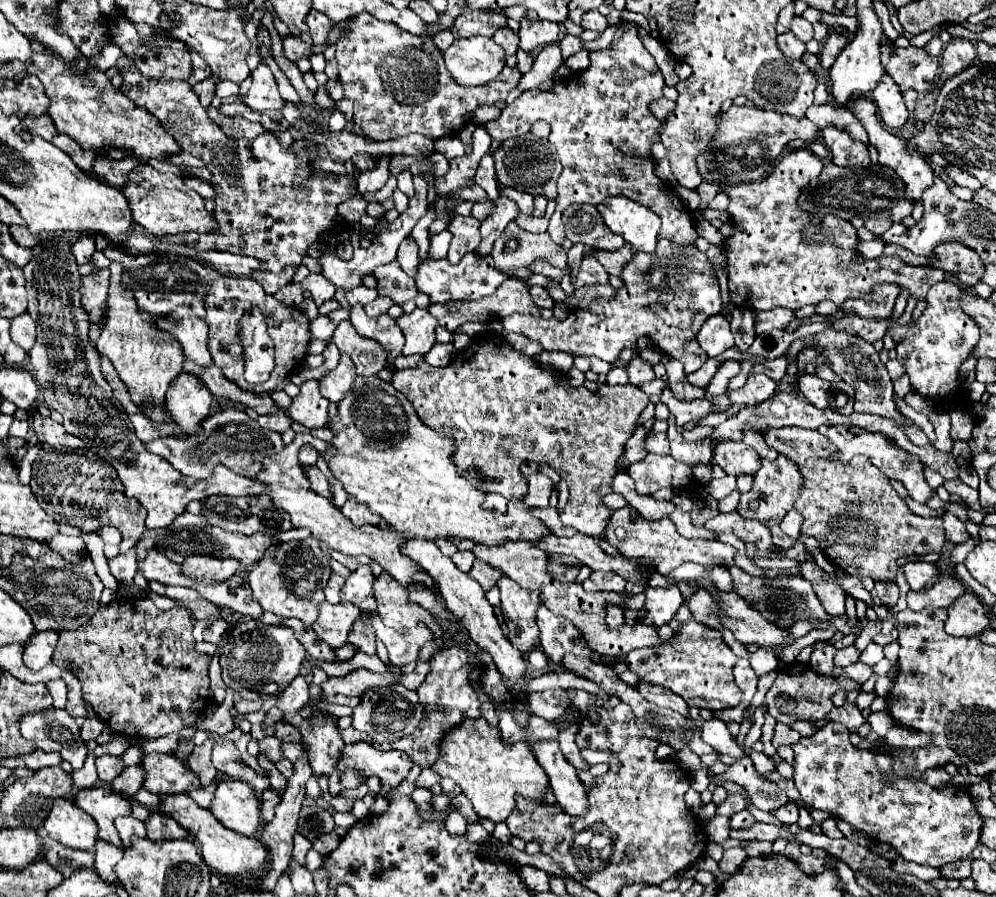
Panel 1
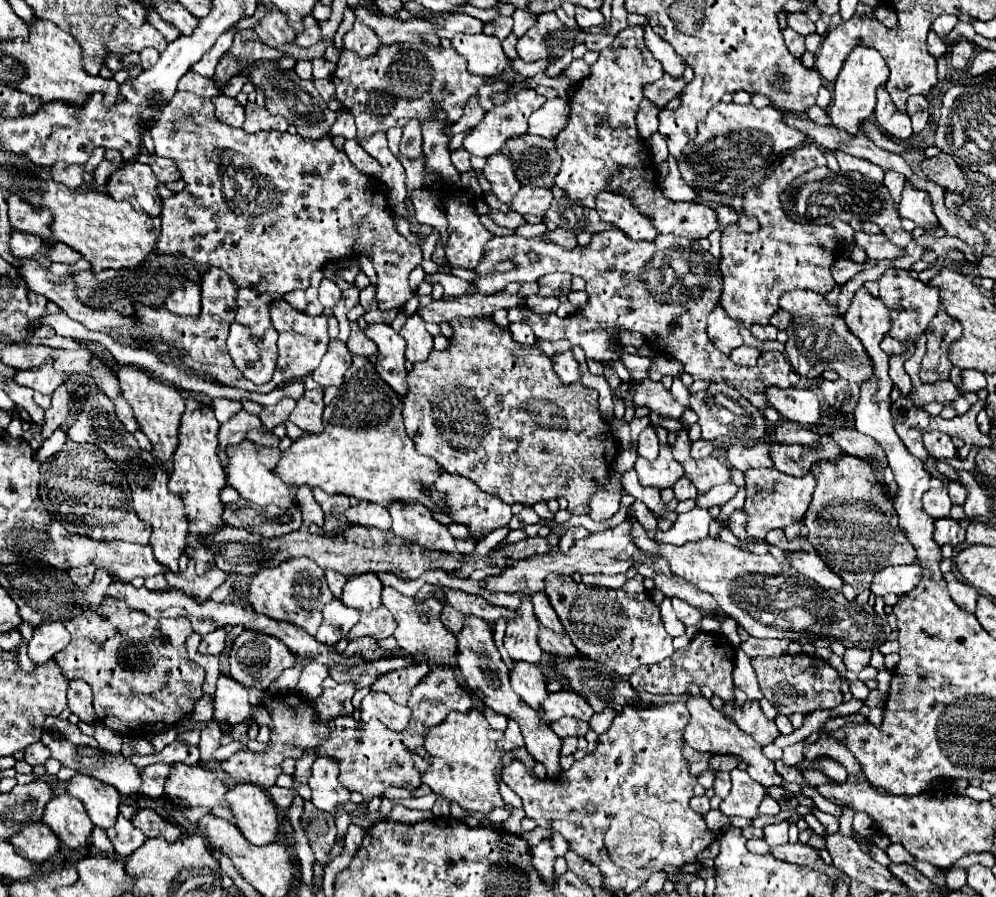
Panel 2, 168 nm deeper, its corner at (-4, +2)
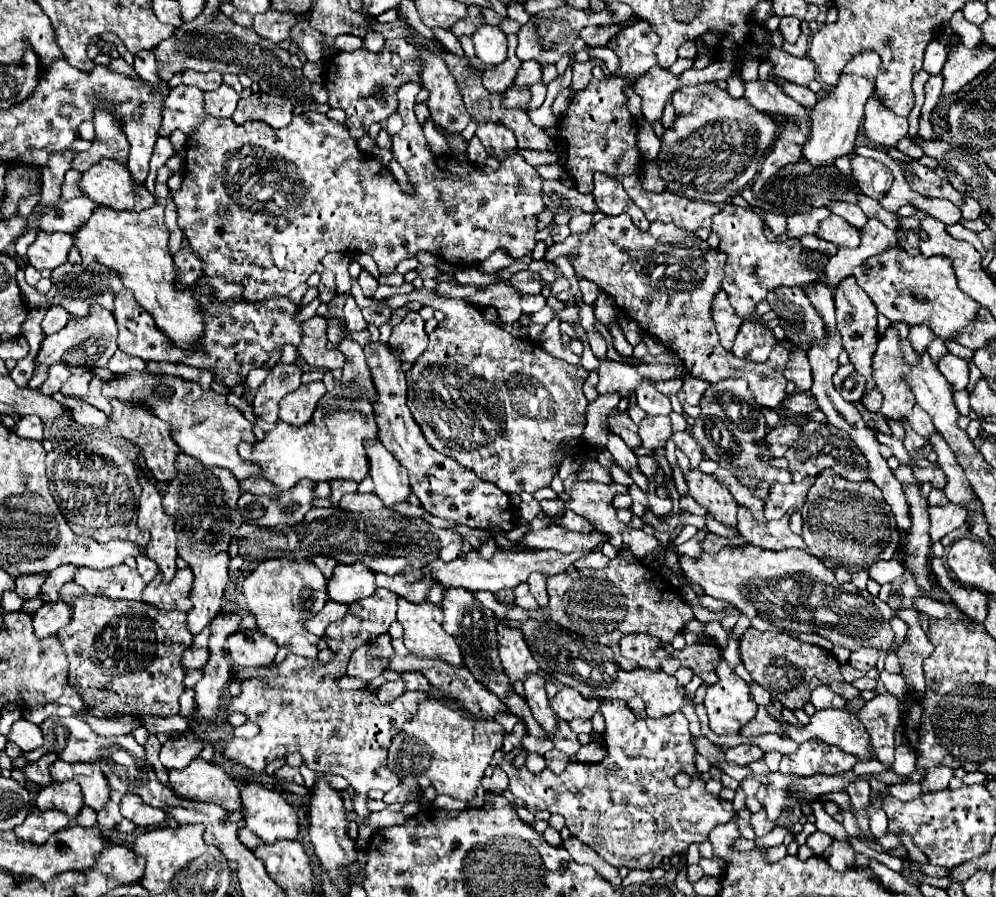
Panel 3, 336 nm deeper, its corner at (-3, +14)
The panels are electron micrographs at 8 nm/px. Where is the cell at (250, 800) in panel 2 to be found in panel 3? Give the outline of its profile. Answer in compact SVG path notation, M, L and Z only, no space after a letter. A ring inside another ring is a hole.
M246 783L240 789L244 821L264 843L298 837L298 815L286 799L260 783Z

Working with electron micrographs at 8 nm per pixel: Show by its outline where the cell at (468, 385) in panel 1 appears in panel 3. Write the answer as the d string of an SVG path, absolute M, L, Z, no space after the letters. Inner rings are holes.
M353 279L351 295L360 309L384 303L395 311L406 303L417 301L422 305L431 305L446 315L446 319L438 323L436 331L428 337L428 349L406 373L408 407L426 441L436 451L472 469L480 479L498 485L504 493L534 493L542 487L550 487L552 477L558 473L558 449L568 439L582 439L582 431L586 427L588 399L584 397L582 385L588 377L588 371L582 365L570 365L546 353L540 343L506 333L498 321L486 321L484 309L480 305L472 305L468 299L436 299L432 297L430 289L422 287L409 294L375 302L364 296L357 280Z

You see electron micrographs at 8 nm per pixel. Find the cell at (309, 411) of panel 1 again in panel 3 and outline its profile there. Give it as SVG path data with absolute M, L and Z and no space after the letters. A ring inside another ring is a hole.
M322 381L300 385L296 391L288 393L280 401L280 421L292 423L292 425L304 425L310 421L316 403L326 393L326 387Z

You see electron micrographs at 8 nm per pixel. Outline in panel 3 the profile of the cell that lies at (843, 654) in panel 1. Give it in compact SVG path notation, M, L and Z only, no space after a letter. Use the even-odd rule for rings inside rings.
M862 647L862 649L858 649L858 651L852 651L852 655L850 655L850 659L848 659L848 663L854 667L854 669L858 669L858 671L870 671L870 669L874 669L876 667L876 659L878 659L878 653L876 653L876 649L868 649L868 647Z

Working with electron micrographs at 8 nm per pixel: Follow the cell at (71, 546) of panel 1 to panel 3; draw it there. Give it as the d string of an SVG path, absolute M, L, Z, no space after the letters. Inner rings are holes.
M62 565L62 567L54 569L54 571L48 575L46 583L44 583L44 589L42 589L42 595L44 595L44 597L42 597L42 601L56 601L60 587L62 587L64 583L72 581L76 569L78 569L78 567L74 567L74 565Z

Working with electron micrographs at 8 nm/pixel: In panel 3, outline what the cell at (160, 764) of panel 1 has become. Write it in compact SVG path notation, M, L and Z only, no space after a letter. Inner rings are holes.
M196 757L186 769L172 769L170 787L180 797L206 799L228 811L242 809L234 779L220 765L204 761L202 757Z

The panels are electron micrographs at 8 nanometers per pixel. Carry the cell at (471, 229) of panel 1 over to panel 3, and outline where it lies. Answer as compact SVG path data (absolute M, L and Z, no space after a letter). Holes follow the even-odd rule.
M180 83L178 89L172 89L170 113L162 113L162 125L158 133L168 137L172 131L180 129L188 137L184 153L184 181L178 191L172 191L172 201L176 203L178 227L188 239L188 245L196 249L204 273L208 277L222 277L228 283L242 285L242 295L246 301L262 301L276 295L288 295L294 287L306 283L306 279L316 271L316 265L330 251L372 253L380 275L394 273L402 259L414 257L420 249L430 251L452 265L472 265L476 261L484 261L496 249L506 249L512 257L530 255L536 247L536 213L544 209L544 179L530 163L526 163L522 155L510 157L500 169L492 173L482 173L472 163L458 163L452 155L436 157L430 151L422 127L414 115L414 97L418 91L420 85L416 87L414 83L404 83L400 87L398 113L404 125L392 138L393 157L416 189L416 195L408 197L402 193L388 167L384 167L374 155L360 153L348 129L340 123L334 123L324 113L312 111L294 115L292 123L284 129L272 129L270 125L264 125L264 121L236 125L234 121L210 117L204 111L204 93L200 89L184 83ZM276 159L284 161L284 167L280 167L276 173L276 187L264 189L264 193L260 193L260 189L254 189L254 185L262 181L266 165L274 167L272 161ZM492 187L518 187L518 223L512 205L506 211L504 191L492 191Z

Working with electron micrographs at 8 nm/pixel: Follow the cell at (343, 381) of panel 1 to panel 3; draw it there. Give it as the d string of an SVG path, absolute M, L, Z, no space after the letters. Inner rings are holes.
M314 315L312 319L308 319L304 325L304 341L300 345L300 355L310 367L332 371L344 367L346 357L338 347L328 349L326 331L328 331L326 317Z

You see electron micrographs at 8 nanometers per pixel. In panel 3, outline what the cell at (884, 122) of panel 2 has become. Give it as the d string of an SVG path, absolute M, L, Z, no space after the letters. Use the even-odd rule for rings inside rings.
M874 93L874 97L866 103L864 129L866 129L868 139L872 139L880 145L894 147L902 137L906 137L908 119L892 113L892 109L888 109L880 101L880 97L876 97L876 93Z

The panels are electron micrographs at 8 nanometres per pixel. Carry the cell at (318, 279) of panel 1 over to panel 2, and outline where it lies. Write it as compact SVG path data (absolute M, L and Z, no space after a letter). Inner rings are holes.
M323 279L321 281L321 287L319 287L319 301L323 303L323 307L333 307L341 297L341 289L329 281L329 279Z

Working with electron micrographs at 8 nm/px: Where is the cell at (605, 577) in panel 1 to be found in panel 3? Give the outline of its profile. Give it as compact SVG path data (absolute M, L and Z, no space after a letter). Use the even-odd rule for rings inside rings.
M594 551L594 553L590 553L590 555L586 555L586 557L582 557L582 559L578 559L578 563L574 563L574 565L578 565L578 567L592 567L592 569L604 569L604 565L608 565L608 557L602 553L602 551Z

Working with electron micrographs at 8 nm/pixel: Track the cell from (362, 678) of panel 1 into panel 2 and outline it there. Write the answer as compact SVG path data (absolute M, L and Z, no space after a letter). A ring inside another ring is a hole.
M427 663L411 665L407 669L399 669L399 671L391 671L373 683L373 691L385 691L399 705L407 705L413 687L419 685L429 675L429 671L431 671L431 667Z

